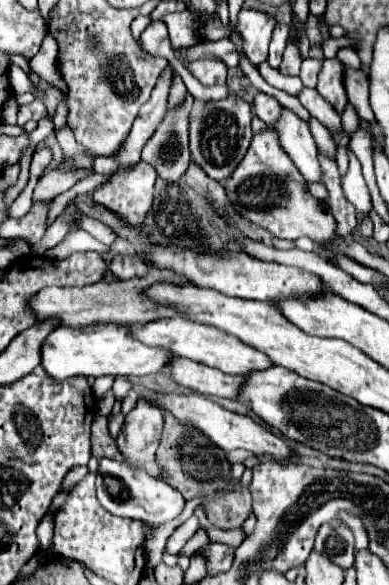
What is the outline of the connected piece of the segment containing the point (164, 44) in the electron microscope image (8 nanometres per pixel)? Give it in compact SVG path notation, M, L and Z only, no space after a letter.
M152 21L146 31L142 33L140 37L142 41L142 47L144 51L148 51L150 55L160 55L160 57L166 57L172 65L180 63L174 49L172 49L172 43L168 39L168 29L162 21Z

